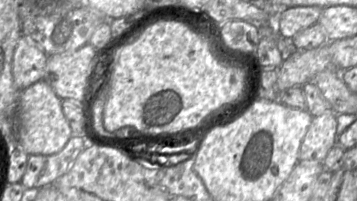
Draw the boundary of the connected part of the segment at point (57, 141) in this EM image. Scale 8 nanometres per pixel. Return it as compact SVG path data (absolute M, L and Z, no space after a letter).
M43 79L19 92L17 101L18 145L28 155L52 155L61 151L72 137L62 110L62 99Z

